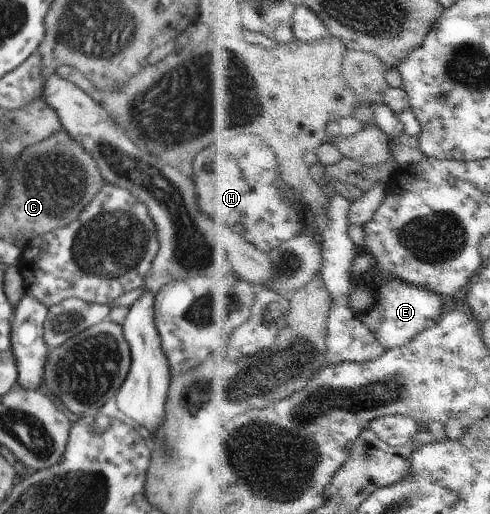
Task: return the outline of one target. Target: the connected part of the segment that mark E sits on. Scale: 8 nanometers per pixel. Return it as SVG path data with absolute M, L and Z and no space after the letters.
M395 279L392 283L380 289L373 287L372 291L376 298L375 305L383 307L385 311L385 321L376 335L387 351L411 342L420 332L423 332L429 326L433 326L435 316L444 316L441 314L446 313L443 305L445 302L443 302L440 294L404 283L399 279Z

